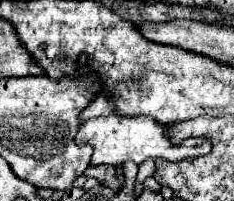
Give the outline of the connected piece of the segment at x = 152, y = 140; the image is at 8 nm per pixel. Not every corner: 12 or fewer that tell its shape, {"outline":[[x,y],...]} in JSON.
{"outline":[[153,118],[85,120],[77,142],[91,166],[205,156],[207,138],[179,146]]}

